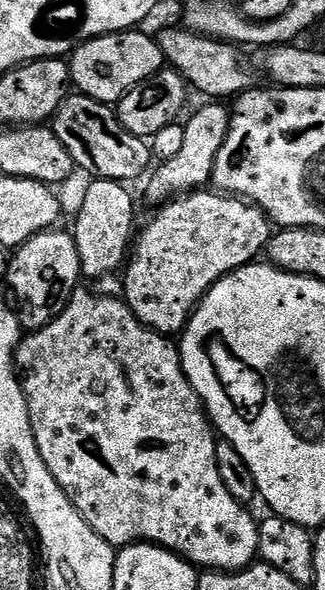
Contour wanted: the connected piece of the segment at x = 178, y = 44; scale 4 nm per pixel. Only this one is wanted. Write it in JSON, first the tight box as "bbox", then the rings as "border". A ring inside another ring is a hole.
{"bbox":[159,28,254,100],"border":[[[184,28],[163,31],[159,34],[159,41],[166,63],[184,76],[192,89],[194,86],[199,93],[206,94],[209,97],[206,99],[233,100],[238,94],[246,94],[248,90],[254,89],[253,74],[245,67],[245,62],[241,59],[242,51],[238,47]]]}

